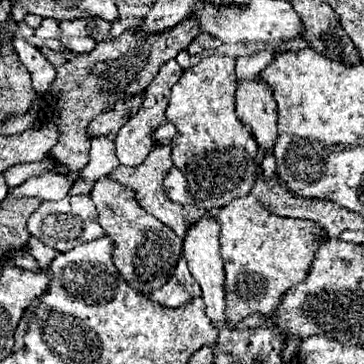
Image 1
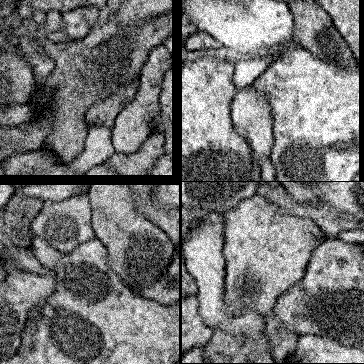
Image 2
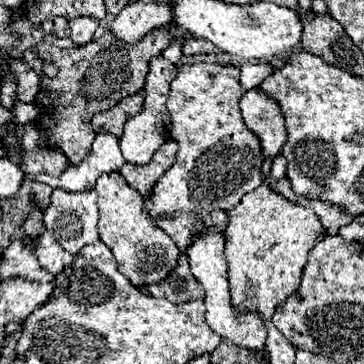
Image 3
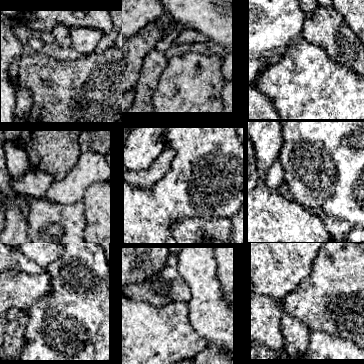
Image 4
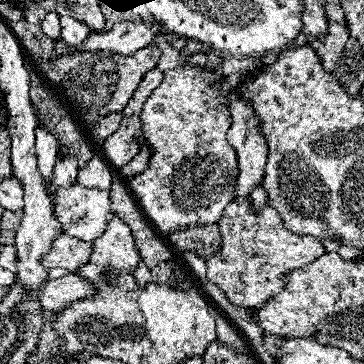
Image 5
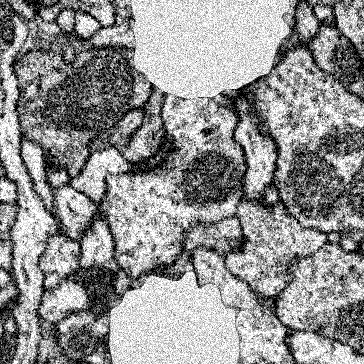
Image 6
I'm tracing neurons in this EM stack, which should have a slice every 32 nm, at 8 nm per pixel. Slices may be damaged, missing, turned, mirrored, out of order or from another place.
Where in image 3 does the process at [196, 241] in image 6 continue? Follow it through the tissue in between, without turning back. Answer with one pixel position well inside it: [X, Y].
[184, 227]

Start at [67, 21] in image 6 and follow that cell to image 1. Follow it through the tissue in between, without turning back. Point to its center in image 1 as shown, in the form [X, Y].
[50, 30]

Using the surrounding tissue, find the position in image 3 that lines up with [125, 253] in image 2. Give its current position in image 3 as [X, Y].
[132, 258]

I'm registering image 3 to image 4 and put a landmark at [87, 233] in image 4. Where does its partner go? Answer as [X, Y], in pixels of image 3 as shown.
[100, 228]

